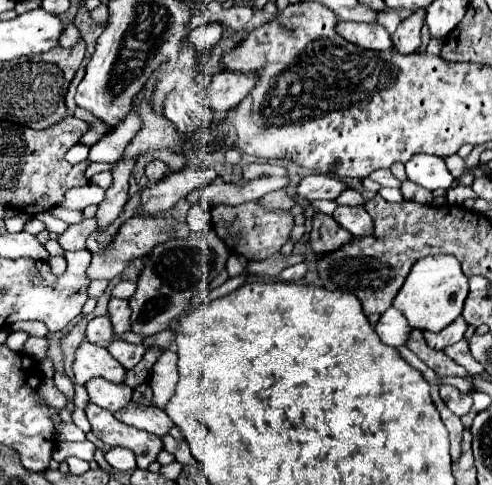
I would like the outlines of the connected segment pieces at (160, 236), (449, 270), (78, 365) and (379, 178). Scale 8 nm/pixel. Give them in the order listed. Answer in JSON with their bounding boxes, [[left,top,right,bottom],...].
[[88,217,190,279],[392,255,468,331],[72,343,126,385],[368,169,400,187]]

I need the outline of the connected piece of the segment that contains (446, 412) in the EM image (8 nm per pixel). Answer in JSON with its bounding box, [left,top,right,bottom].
[432,385,464,463]

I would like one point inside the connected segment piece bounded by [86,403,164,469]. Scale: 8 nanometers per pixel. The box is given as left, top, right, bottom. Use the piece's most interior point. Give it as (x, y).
(105, 426)

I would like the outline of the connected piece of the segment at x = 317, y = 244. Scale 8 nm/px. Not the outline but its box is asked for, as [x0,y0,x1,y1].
[310,213,350,253]

